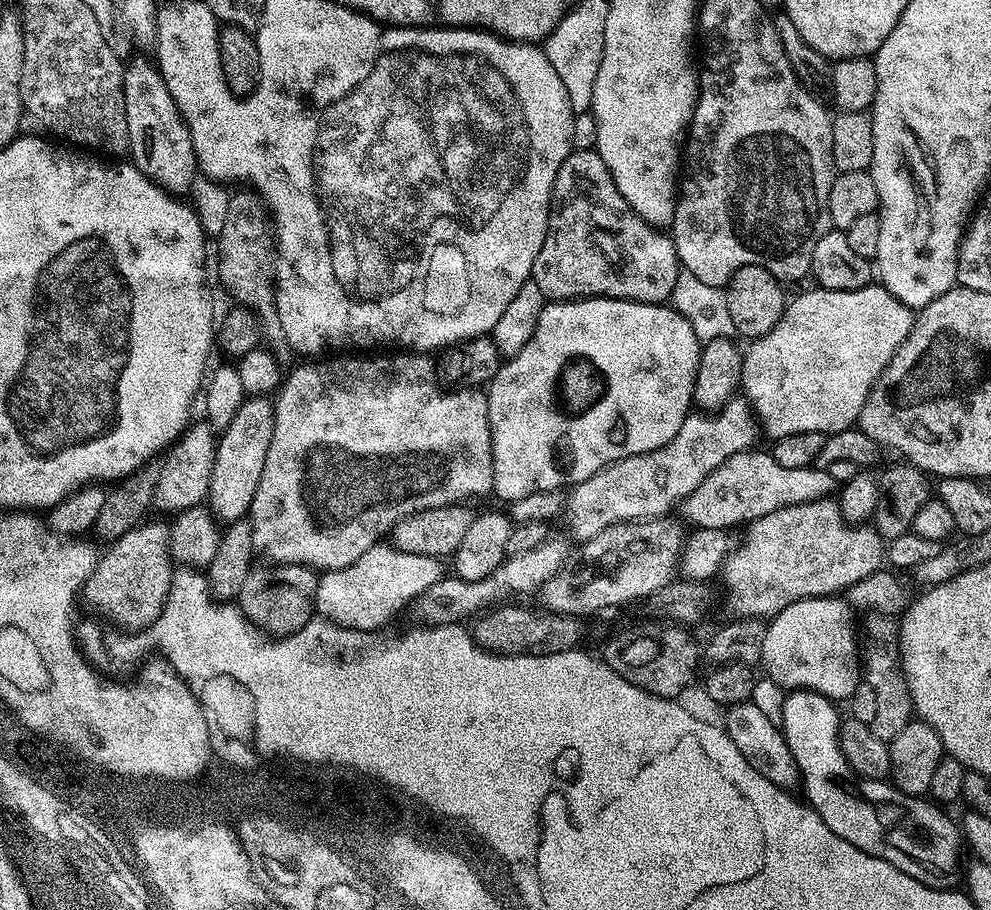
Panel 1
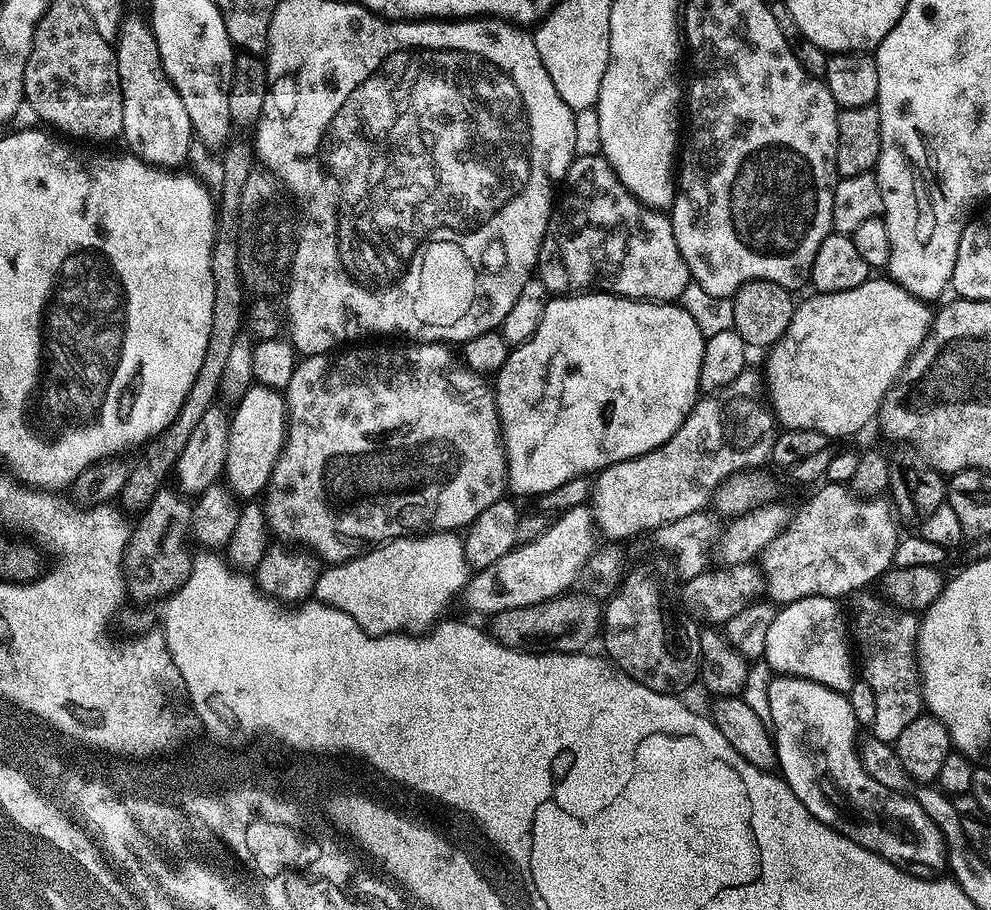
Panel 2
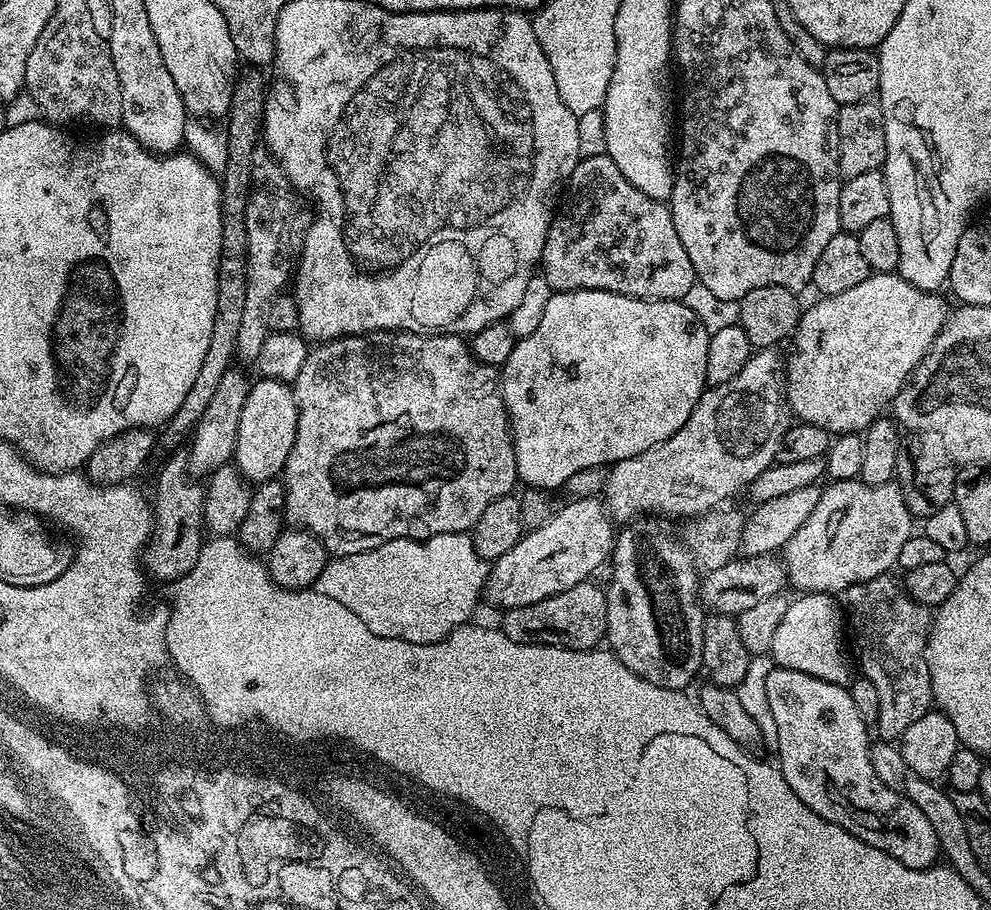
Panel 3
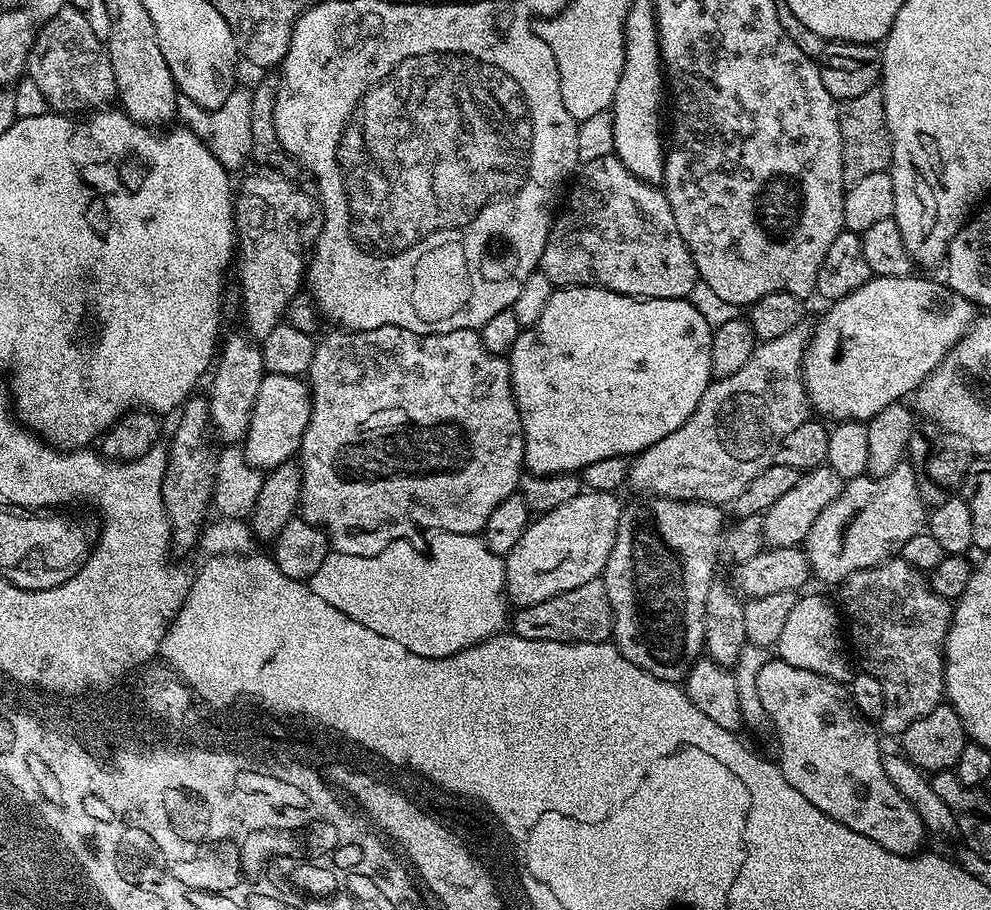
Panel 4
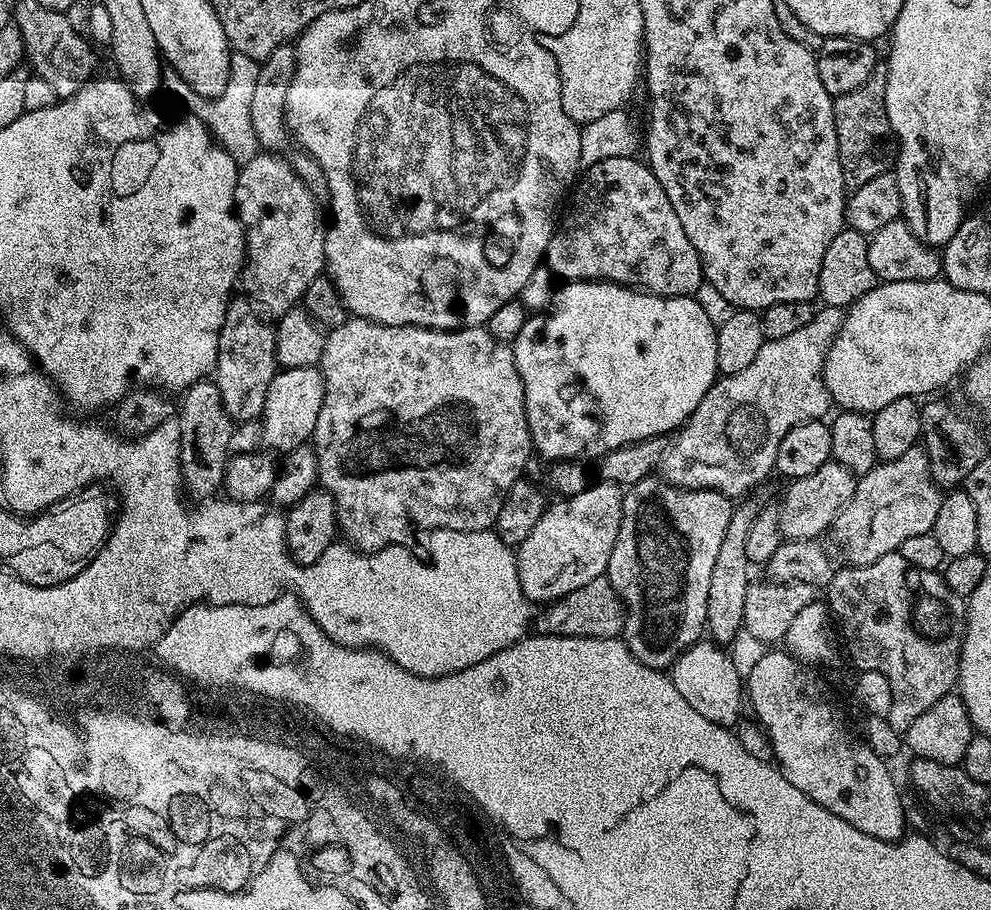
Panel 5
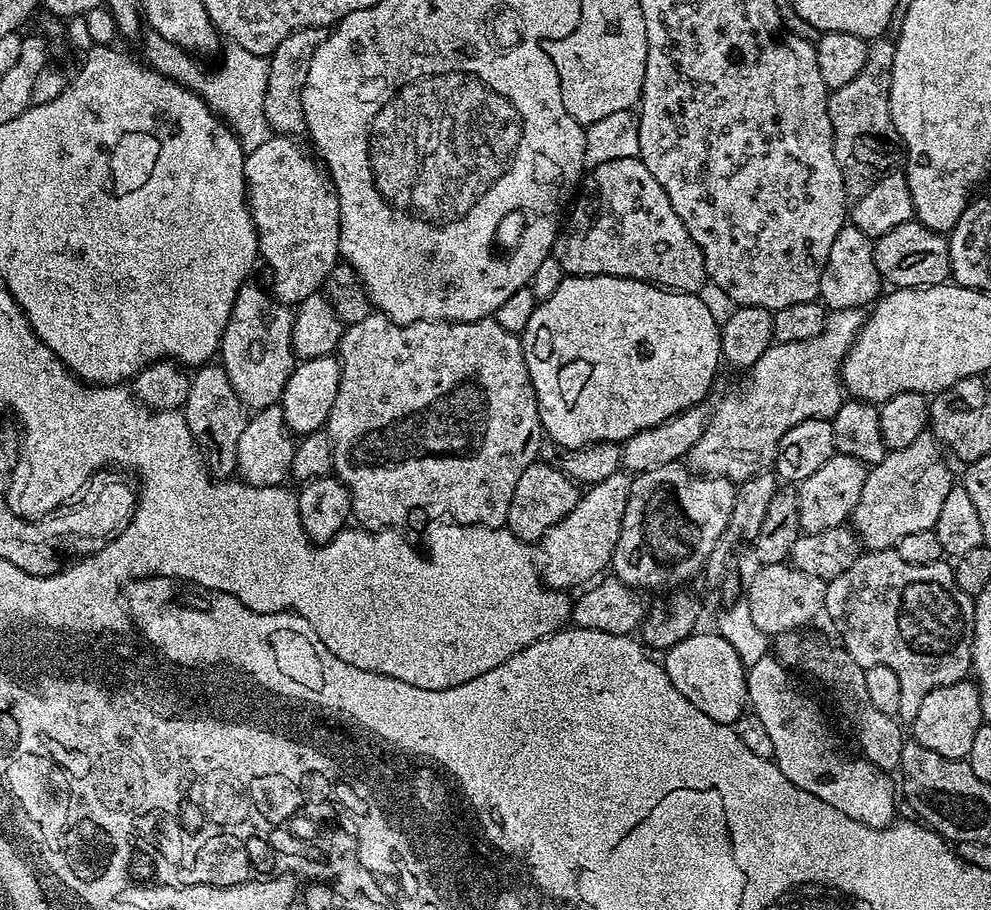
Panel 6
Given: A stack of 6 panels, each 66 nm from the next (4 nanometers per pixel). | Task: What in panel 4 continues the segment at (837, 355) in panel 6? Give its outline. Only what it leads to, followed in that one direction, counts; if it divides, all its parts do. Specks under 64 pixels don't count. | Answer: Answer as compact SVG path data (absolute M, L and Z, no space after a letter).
M802 322L798 326L794 326L794 330L790 330L787 334L781 334L778 338L770 338L757 343L754 354L750 354L750 358L746 362L746 366L742 366L742 370L738 370L735 374L730 374L729 376L713 379L709 383L708 389L704 391L698 406L694 410L694 414L690 414L688 421L677 432L666 434L666 438L662 438L662 442L654 442L654 446L650 446L645 452L639 453L631 461L628 470L627 487L640 492L636 494L647 494L649 497L665 496L668 500L701 500L707 504L717 506L731 505L735 496L742 494L742 490L746 490L746 486L750 486L750 482L754 482L754 478L758 478L758 474L762 474L762 470L766 470L774 463L778 442L782 442L782 438L786 438L786 434L790 434L790 430L802 426L802 422L809 419L808 391L804 388L804 352L808 349L809 339L810 328L807 328L807 323Z

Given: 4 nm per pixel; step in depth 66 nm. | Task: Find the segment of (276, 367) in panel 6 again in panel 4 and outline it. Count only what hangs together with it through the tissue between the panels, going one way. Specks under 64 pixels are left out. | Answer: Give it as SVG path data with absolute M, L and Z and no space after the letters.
M244 334L226 340L219 349L214 371L211 373L212 385L209 386L208 392L206 391L208 416L215 435L217 432L224 439L225 445L239 445L248 432L254 398L258 398L258 386L262 386L262 378L266 373L257 341Z

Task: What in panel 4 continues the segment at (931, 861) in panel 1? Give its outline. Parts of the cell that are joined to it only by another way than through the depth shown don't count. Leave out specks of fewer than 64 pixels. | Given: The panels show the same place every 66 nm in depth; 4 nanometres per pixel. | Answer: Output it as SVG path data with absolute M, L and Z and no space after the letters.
M769 658L758 674L758 698L762 698L762 706L772 719L774 737L780 743L778 767L802 798L814 802L818 810L842 822L842 826L870 838L870 842L878 842L878 846L899 856L915 856L925 847L926 833L920 813L902 798L902 794L898 794L894 782L886 778L884 756L880 752L881 737L877 729L852 707L843 683L810 670L798 670L798 666L790 666L785 660Z

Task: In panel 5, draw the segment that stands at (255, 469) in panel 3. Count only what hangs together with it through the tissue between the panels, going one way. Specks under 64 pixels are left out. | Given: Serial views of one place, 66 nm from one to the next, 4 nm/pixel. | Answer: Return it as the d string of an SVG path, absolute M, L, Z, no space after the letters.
M319 367L280 368L270 384L270 390L266 392L266 406L259 421L263 447L276 454L286 454L309 443L314 434L314 426L318 426L323 397L324 375L320 373Z

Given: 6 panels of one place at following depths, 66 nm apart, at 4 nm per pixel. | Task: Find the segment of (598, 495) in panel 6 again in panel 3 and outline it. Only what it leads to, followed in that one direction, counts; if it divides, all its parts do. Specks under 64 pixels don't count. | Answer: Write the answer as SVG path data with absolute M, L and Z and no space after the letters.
M599 499L567 501L568 505L557 507L556 513L546 522L546 526L538 526L538 530L525 532L502 558L491 561L488 580L484 583L482 593L485 601L489 600L499 610L530 606L534 602L542 602L542 598L550 598L562 590L570 590L570 586L578 586L589 579L588 576L600 563L609 559L614 547L614 521L608 515L608 509Z

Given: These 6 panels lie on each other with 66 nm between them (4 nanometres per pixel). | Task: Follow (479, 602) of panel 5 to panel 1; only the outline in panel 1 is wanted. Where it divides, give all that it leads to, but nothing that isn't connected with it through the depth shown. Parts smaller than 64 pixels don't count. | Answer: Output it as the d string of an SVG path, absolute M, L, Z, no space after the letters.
M378 543L350 566L333 568L319 577L315 611L343 628L372 634L375 628L390 623L411 600L419 601L431 591L442 579L440 564L435 556L403 552L391 543Z

